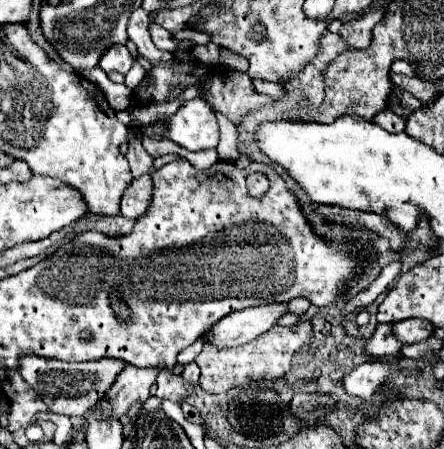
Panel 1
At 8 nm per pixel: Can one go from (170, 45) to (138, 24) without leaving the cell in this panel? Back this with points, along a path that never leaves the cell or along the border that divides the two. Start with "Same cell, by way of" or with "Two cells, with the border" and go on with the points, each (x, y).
Two cells, with the border (152, 20), (150, 22), (148, 32), (150, 33), (154, 46), (158, 48), (158, 50), (163, 50), (172, 53)

